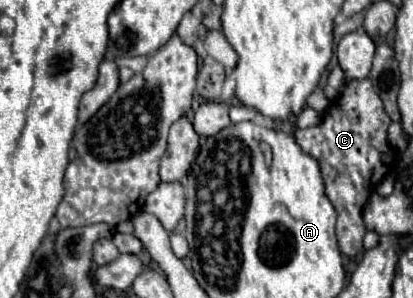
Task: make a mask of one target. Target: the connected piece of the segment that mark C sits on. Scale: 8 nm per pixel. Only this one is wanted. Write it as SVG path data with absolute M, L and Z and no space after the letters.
M369 79L347 81L345 91L331 101L329 113L323 121L309 129L297 129L295 141L303 153L311 155L323 173L325 195L337 211L337 241L341 253L355 257L363 251L365 225L361 221L361 211L371 195L371 191L381 183L385 173L391 171L393 149L387 143L387 127L391 119L387 117L379 95L373 91Z

